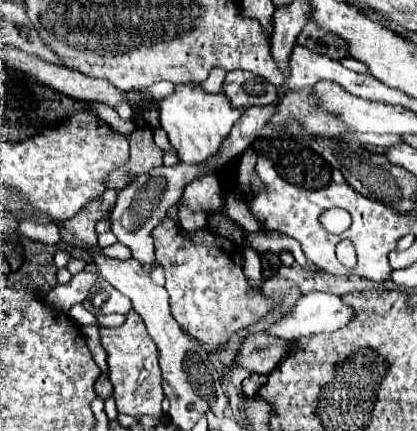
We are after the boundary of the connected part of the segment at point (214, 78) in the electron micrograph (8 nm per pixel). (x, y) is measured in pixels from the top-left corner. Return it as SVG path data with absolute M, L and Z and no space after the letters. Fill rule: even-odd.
M213 69L213 71L209 73L209 77L201 83L201 87L203 87L205 91L219 93L219 91L221 91L221 85L223 85L223 81L225 81L225 75L227 75L227 71L223 71L223 69Z

